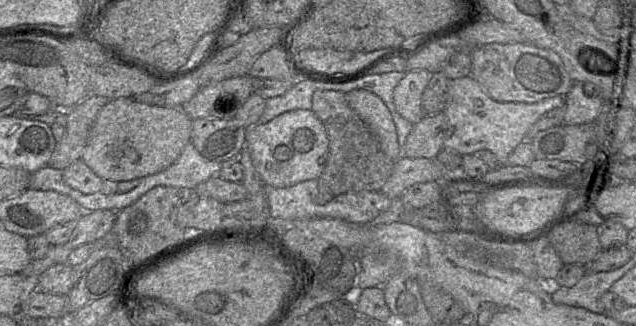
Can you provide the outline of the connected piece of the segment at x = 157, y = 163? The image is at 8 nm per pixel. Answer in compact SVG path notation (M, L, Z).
M118 98L99 111L82 160L102 180L130 181L168 168L190 142L193 120L182 108L149 105L133 98Z

